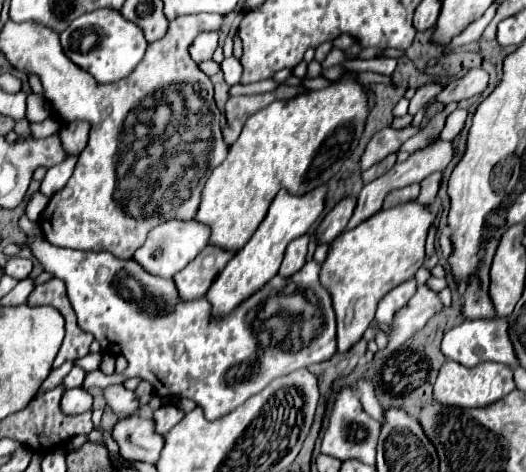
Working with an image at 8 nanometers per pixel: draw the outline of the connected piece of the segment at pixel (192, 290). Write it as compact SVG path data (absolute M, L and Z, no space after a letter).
M207 245L191 265L181 269L173 279L179 289L179 295L183 299L197 299L207 293L215 277L221 273L221 269L231 261L235 253L225 251L217 245Z

